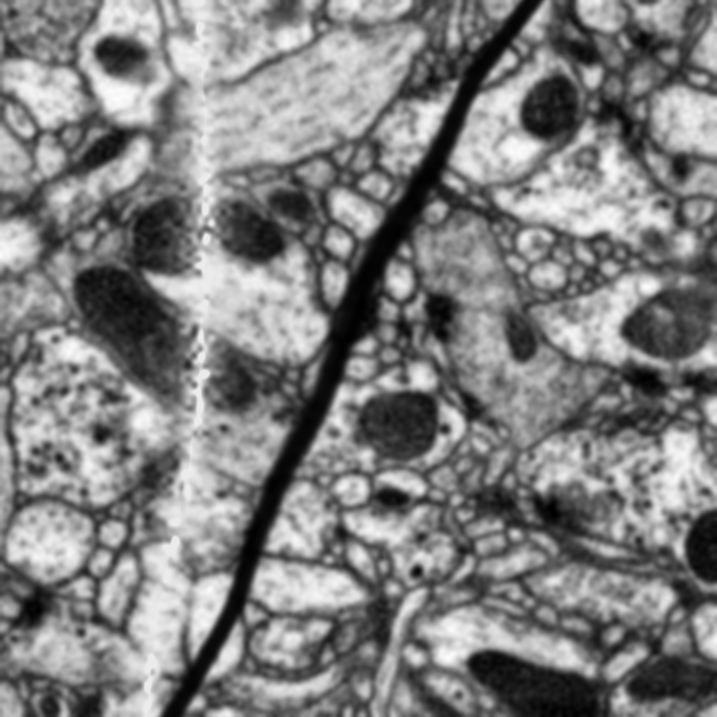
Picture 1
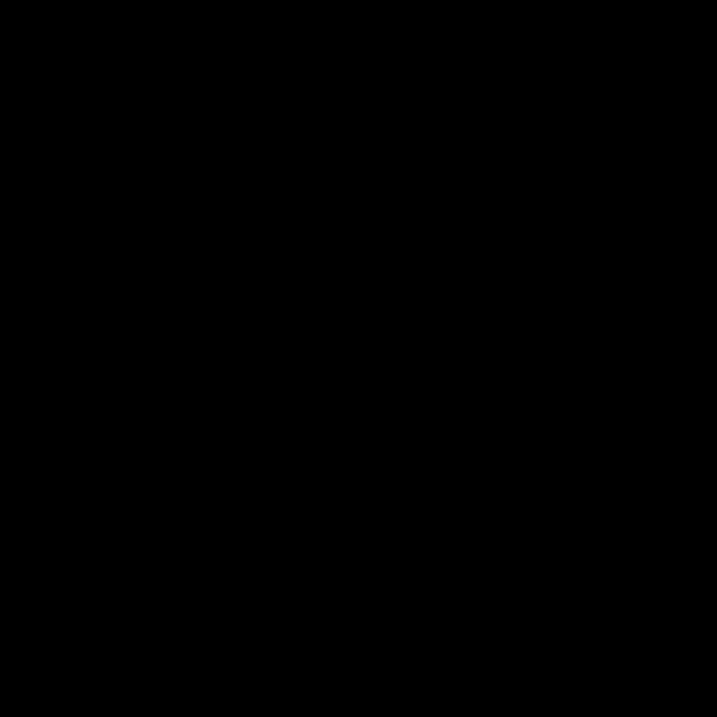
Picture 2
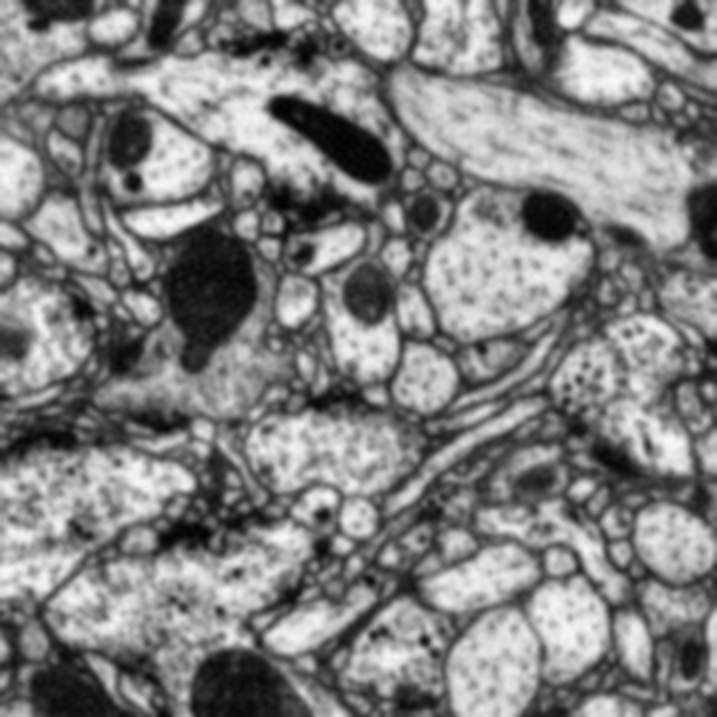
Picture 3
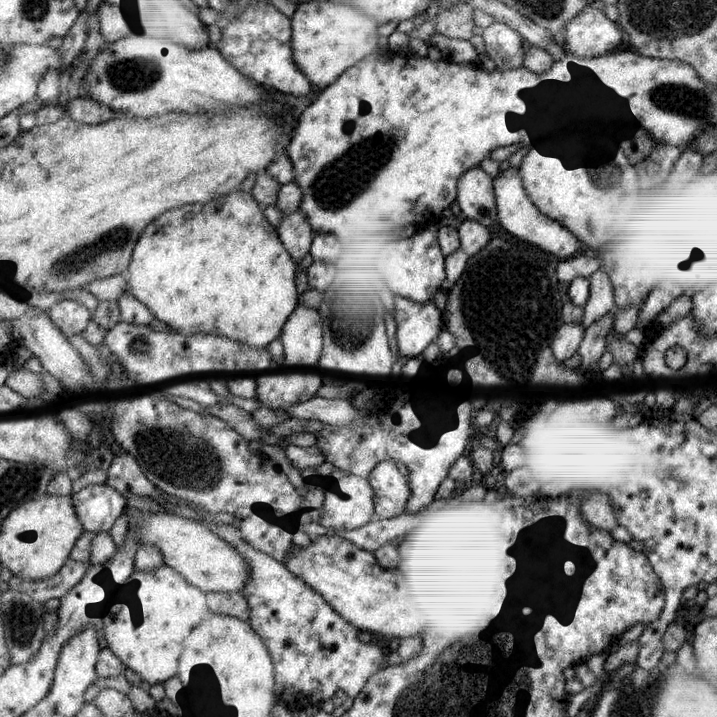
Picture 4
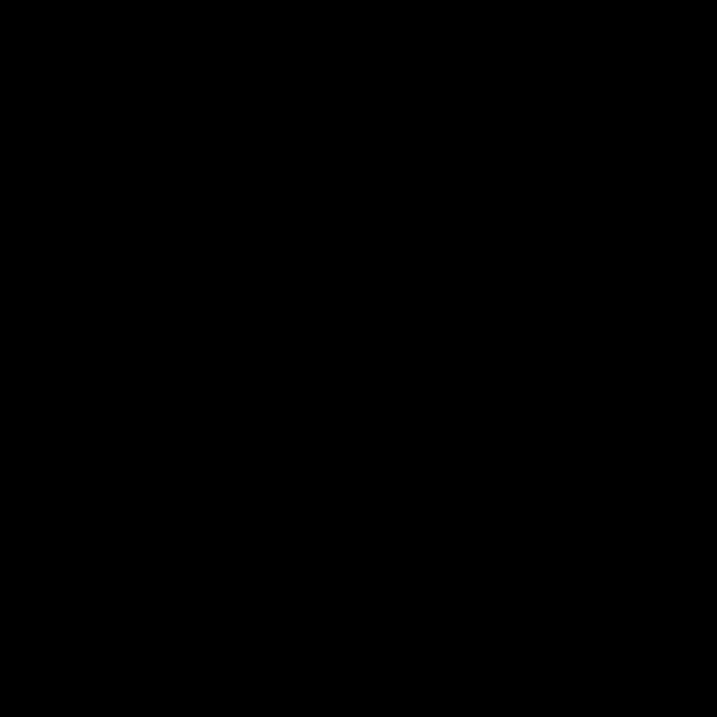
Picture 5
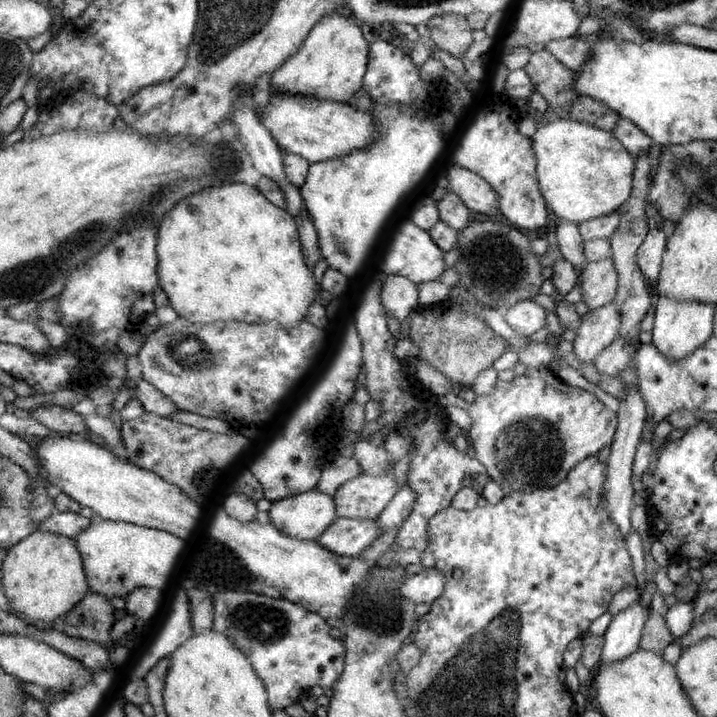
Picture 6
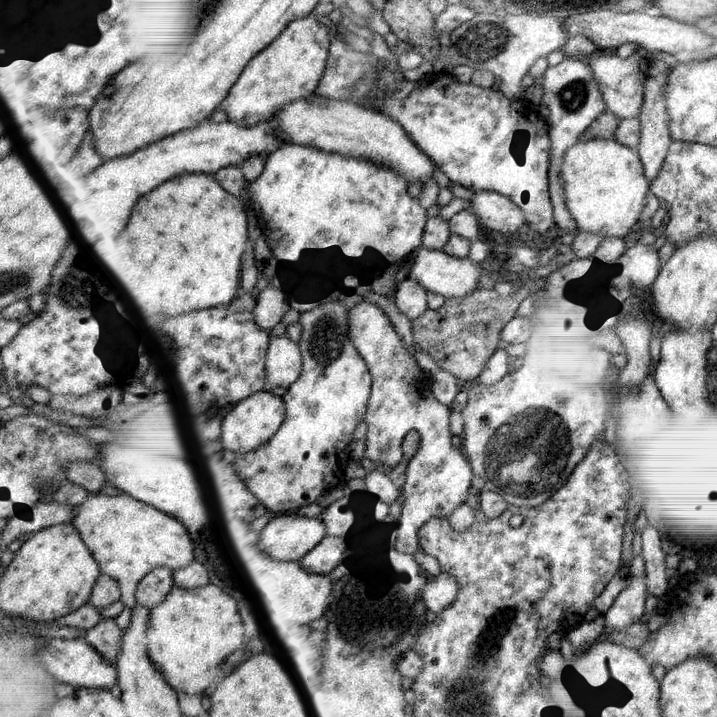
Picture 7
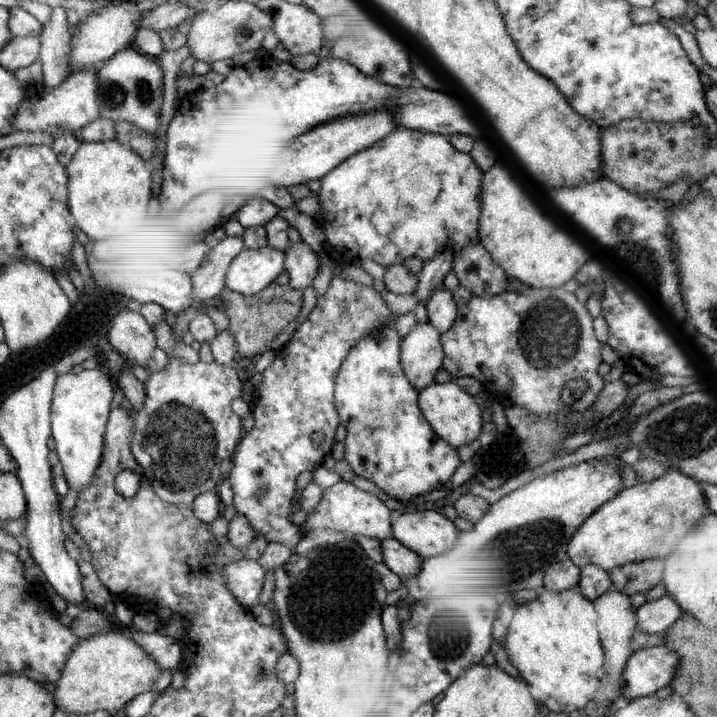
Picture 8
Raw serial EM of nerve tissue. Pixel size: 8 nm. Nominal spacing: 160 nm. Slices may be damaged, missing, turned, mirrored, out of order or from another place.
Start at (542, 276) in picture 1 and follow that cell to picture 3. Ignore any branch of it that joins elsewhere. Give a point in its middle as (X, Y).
(145, 308)

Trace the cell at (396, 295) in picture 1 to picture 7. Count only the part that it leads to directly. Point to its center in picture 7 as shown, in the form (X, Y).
(437, 480)

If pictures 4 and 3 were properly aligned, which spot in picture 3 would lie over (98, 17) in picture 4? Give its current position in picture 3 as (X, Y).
(618, 10)

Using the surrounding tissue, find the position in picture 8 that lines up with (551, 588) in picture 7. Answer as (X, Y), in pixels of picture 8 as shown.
(154, 586)

